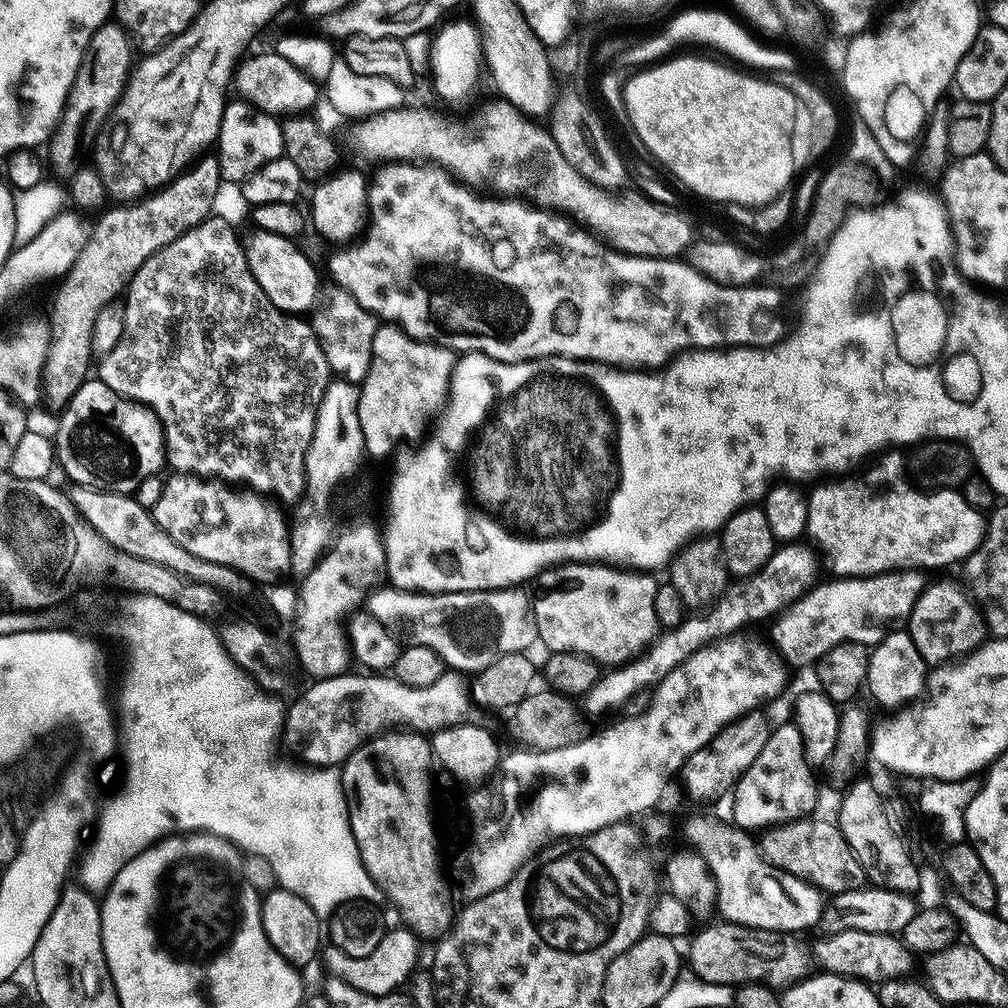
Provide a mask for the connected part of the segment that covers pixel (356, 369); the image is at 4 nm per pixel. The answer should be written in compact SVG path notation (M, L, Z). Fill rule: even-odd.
M336 290L336 293L325 302L324 308L322 304L322 307L319 307L314 315L316 315L314 331L320 339L320 349L326 358L329 369L337 377L359 385L370 371L374 334L378 327L377 317L367 312L361 304L355 303L351 293L343 290ZM348 315L352 315L352 317L344 320L344 316Z

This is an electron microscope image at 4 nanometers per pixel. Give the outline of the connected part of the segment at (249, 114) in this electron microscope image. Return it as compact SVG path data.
M239 98L233 101L233 104L232 101L225 103L220 134L216 137L214 148L218 153L221 177L225 181L242 182L266 162L274 162L278 157L285 155L286 141L281 121L277 117L263 112L253 104L245 104Z

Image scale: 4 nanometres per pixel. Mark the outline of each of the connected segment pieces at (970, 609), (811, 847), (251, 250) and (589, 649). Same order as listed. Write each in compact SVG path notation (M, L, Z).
M936 580L933 584L931 581L906 618L908 636L925 665L939 666L955 662L985 643L984 613L961 585L960 588L952 580Z
M805 818L775 825L759 837L764 859L774 868L789 872L794 878L813 884L825 894L853 892L865 887L866 877L858 858L840 832L839 823Z
M252 230L248 241L243 241L242 251L248 269L254 274L258 286L262 286L268 301L283 312L304 314L307 308L312 310L317 307L316 295L320 292L320 280L316 277L316 268L308 261L307 254L299 252L292 243L287 236Z
M580 562L575 565L575 568L576 576L566 577L557 588L550 589L545 596L535 597L534 615L536 618L536 634L539 643L541 645L544 643L548 647L548 650L552 652L580 652L583 656L590 656L593 660L604 666L619 666L636 659L658 635L658 625L656 615L654 614L654 594L658 587L658 580L652 577L655 575L649 574L644 570L625 570L620 566L609 566L604 562Z

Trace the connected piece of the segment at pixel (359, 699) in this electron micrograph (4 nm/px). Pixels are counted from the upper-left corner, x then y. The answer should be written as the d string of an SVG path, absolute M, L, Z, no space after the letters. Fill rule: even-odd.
M445 670L430 686L421 688L411 688L395 678L387 680L384 674L352 675L317 679L289 708L287 705L282 736L300 748L299 759L305 765L343 765L354 749L392 725L431 734L449 724L461 723L474 705L469 685L464 685L465 677L456 670Z

